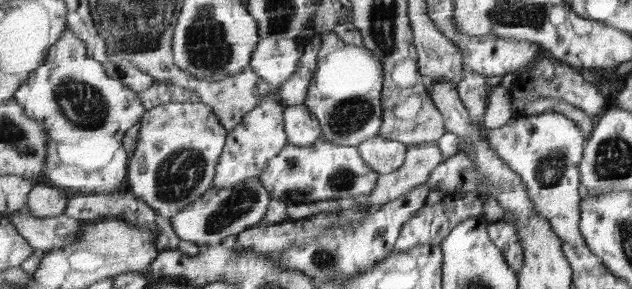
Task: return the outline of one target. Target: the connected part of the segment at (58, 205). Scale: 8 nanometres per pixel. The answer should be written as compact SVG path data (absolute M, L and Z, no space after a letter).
M44 184L35 185L28 196L28 213L38 217L57 217L64 215L71 194L65 189Z

